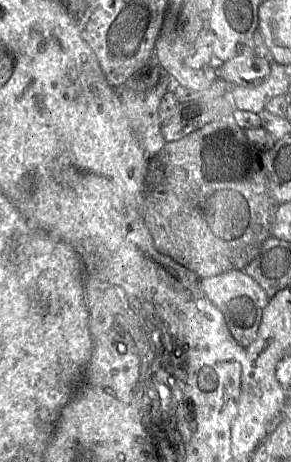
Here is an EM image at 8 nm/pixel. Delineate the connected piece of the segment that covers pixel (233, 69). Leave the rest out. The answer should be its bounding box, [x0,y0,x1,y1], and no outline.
[217,46,271,88]

